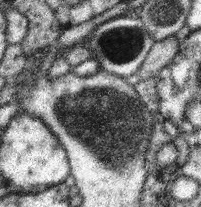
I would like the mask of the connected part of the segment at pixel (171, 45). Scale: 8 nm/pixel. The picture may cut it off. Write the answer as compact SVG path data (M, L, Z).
M169 36L160 41L154 41L147 57L137 70L141 82L152 81L154 76L171 62L177 53L178 42L174 36Z

